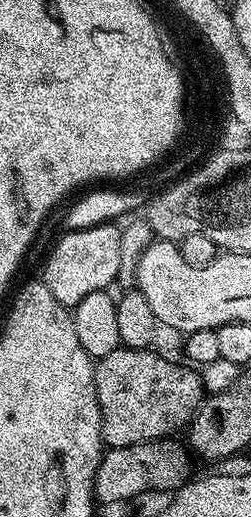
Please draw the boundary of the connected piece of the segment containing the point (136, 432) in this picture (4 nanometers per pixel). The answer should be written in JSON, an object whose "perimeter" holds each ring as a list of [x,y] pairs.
{"perimeter":[[[119,348],[97,359],[94,383],[100,404],[102,441],[107,447],[131,446],[173,435],[173,430],[181,431],[189,423],[204,401],[197,369],[186,364],[177,366],[154,352],[150,348]]]}

